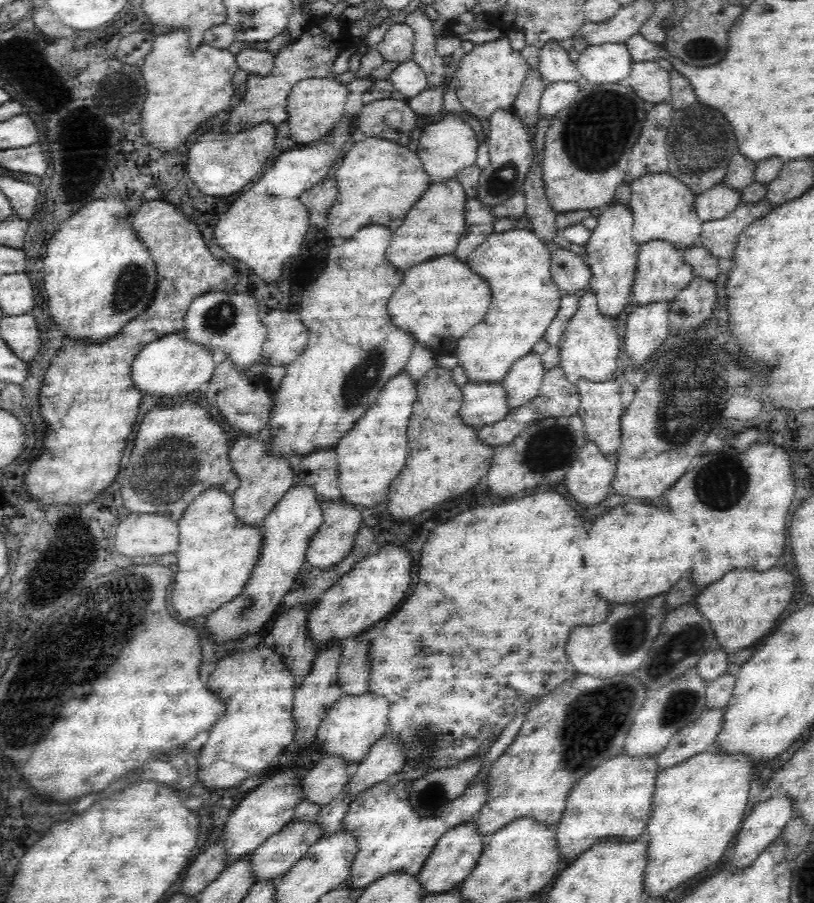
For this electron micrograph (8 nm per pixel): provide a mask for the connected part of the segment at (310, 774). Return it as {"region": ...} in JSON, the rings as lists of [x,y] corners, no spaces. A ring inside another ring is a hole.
{"region":[[[339,756],[323,758],[310,768],[300,781],[300,786],[303,787],[303,798],[321,806],[332,802],[336,796],[347,789],[348,781],[356,765],[348,763]]]}

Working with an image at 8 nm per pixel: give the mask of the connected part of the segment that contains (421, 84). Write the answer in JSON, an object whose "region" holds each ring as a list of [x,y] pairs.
{"region":[[[412,58],[400,63],[383,80],[390,82],[394,91],[398,91],[410,99],[416,97],[429,86],[426,73]]]}

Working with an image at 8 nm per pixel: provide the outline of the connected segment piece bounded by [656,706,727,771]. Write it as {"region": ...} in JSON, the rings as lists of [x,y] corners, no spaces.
{"region":[[[726,706],[706,708],[694,722],[681,728],[670,738],[666,748],[658,755],[658,771],[673,767],[678,762],[712,749],[723,725]]]}

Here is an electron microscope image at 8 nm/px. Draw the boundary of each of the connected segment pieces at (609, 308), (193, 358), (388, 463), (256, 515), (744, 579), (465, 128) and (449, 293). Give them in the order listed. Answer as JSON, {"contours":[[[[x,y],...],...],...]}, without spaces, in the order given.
{"contours":[[[[613,201],[602,209],[598,216],[598,226],[591,232],[590,240],[585,244],[587,266],[591,270],[591,281],[588,290],[597,298],[599,311],[608,319],[616,317],[631,300],[639,246],[633,237],[631,208],[628,204]]],[[[172,332],[149,342],[138,353],[132,363],[131,381],[144,394],[164,394],[162,398],[184,396],[212,380],[216,368],[213,351],[214,348],[196,344],[182,333]]],[[[405,371],[392,376],[376,396],[376,402],[354,424],[354,428],[338,440],[337,463],[339,489],[350,504],[363,509],[384,502],[388,496],[388,486],[402,470],[407,456],[406,428],[413,413],[413,404],[418,398],[416,380]]],[[[240,435],[232,440],[229,459],[233,471],[239,477],[238,488],[232,495],[235,518],[244,524],[261,524],[282,495],[292,488],[296,461],[291,458],[271,458],[267,440],[256,440],[252,435]]],[[[770,568],[765,572],[750,569],[727,571],[717,582],[697,593],[694,605],[710,620],[716,642],[727,654],[752,646],[776,628],[776,620],[782,616],[792,600],[796,588],[794,574],[784,568]]],[[[447,112],[439,122],[429,124],[418,131],[417,137],[420,141],[417,154],[431,182],[454,179],[458,172],[470,164],[475,164],[482,143],[481,137],[476,135],[474,129],[451,112]]],[[[453,254],[437,256],[405,271],[398,290],[388,301],[387,314],[396,328],[409,332],[422,347],[431,348],[436,357],[454,354],[460,340],[486,316],[491,303],[487,282]]]]}

